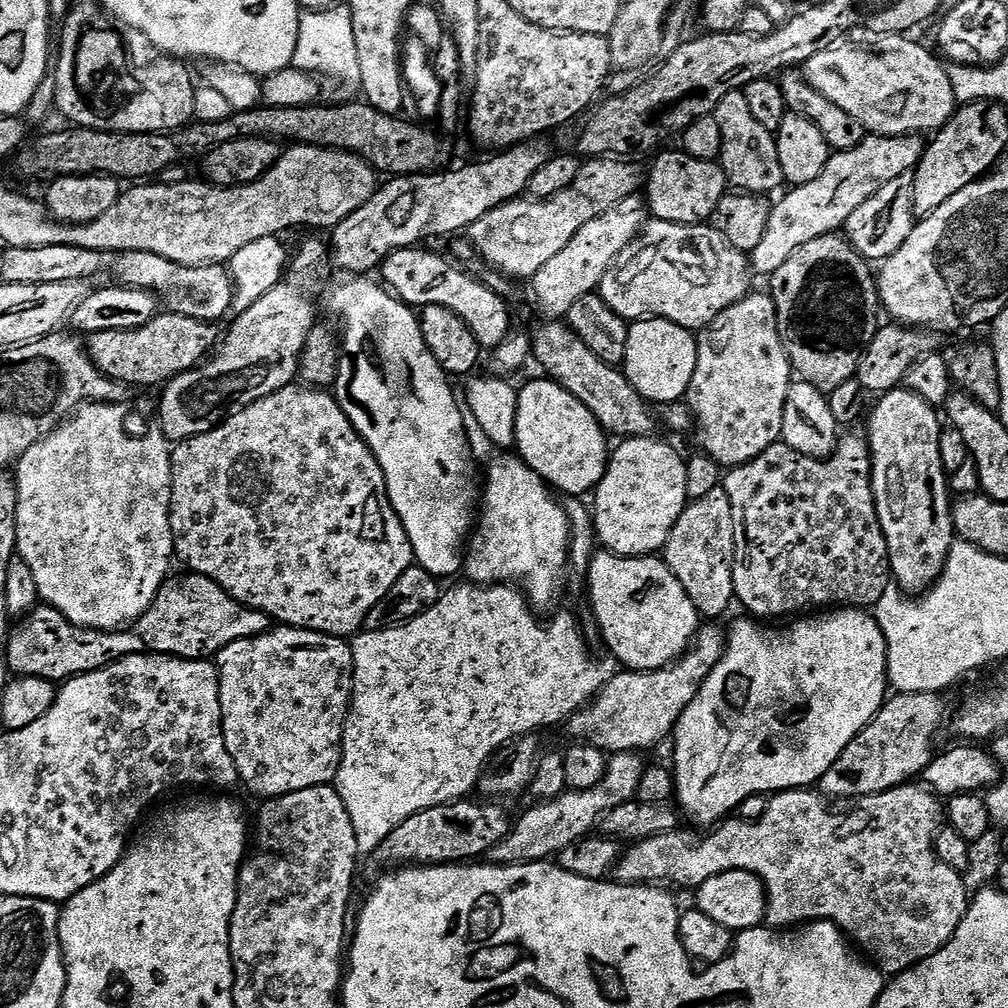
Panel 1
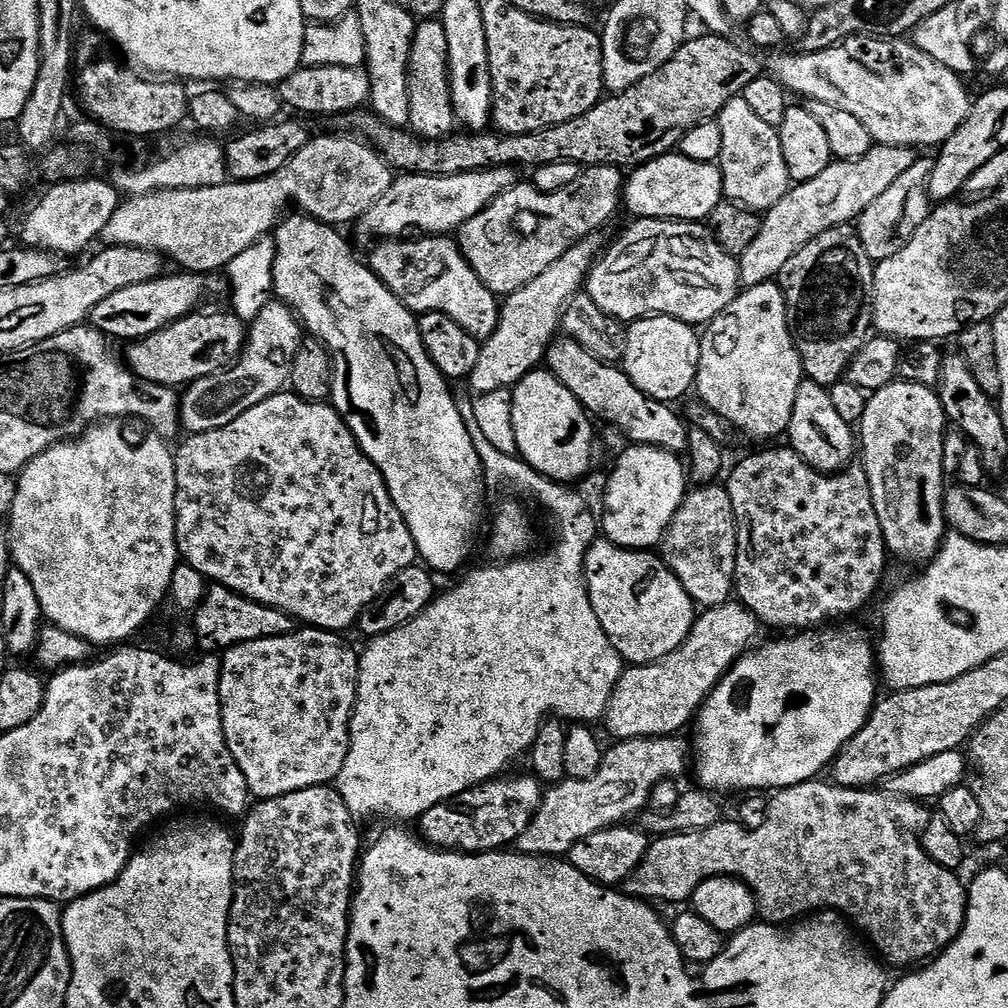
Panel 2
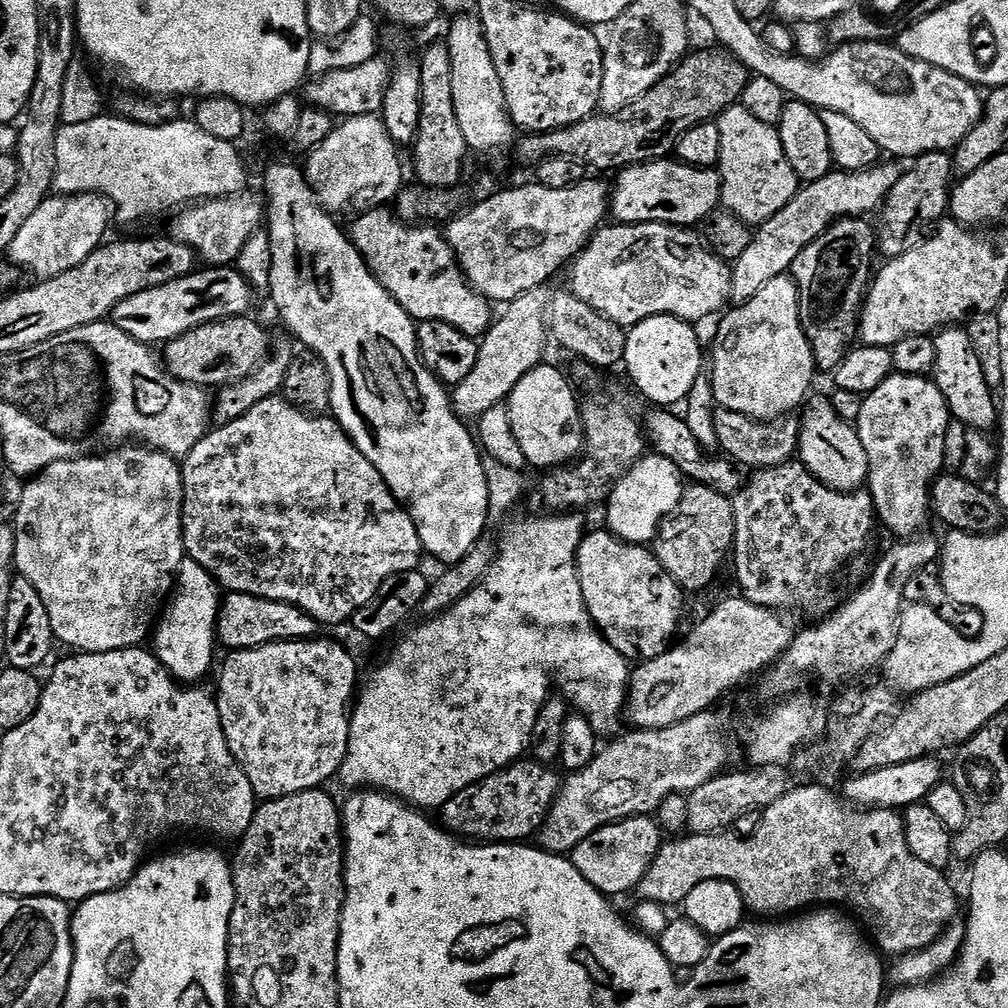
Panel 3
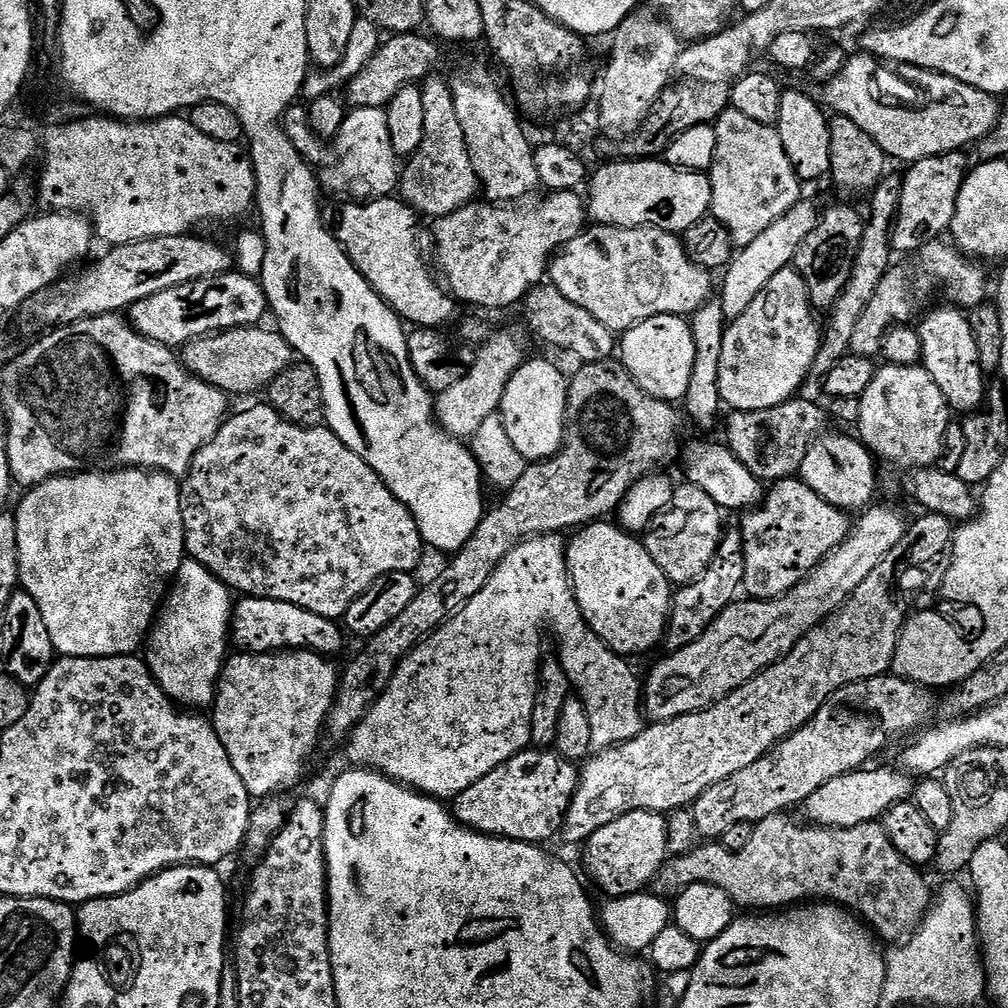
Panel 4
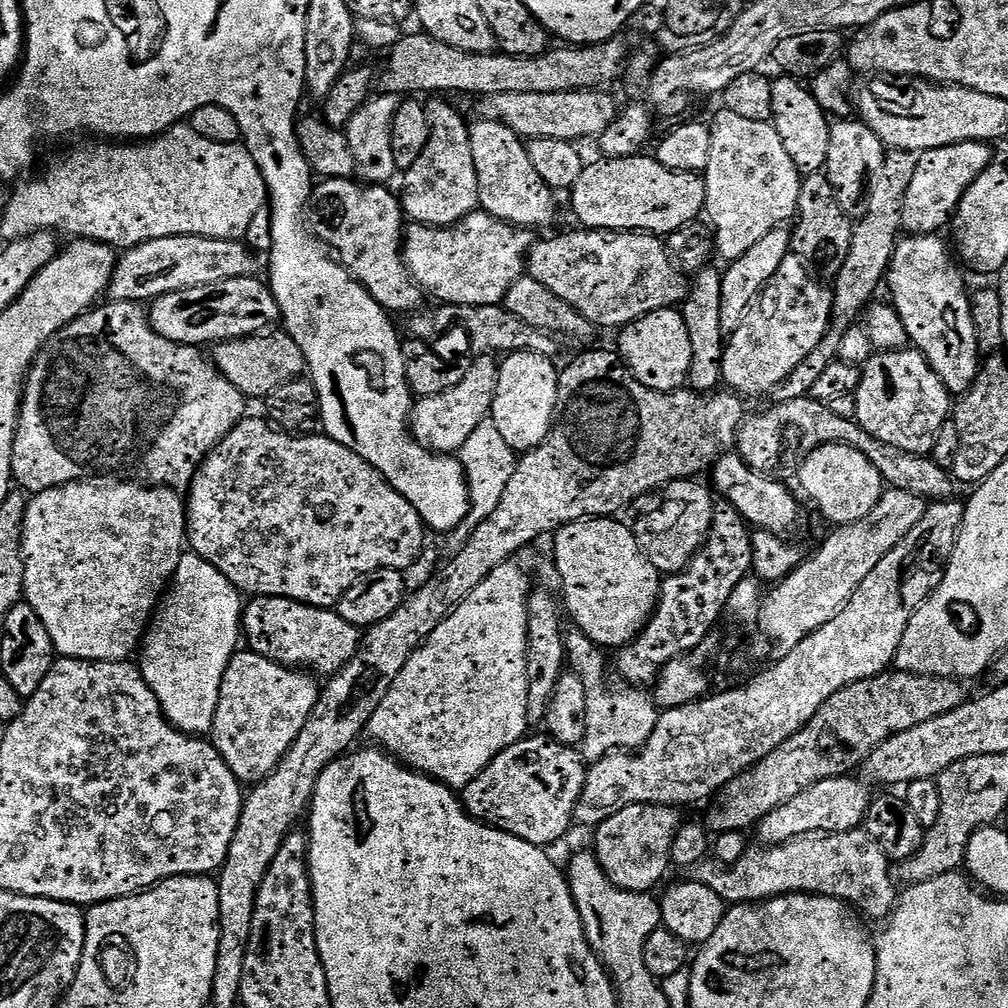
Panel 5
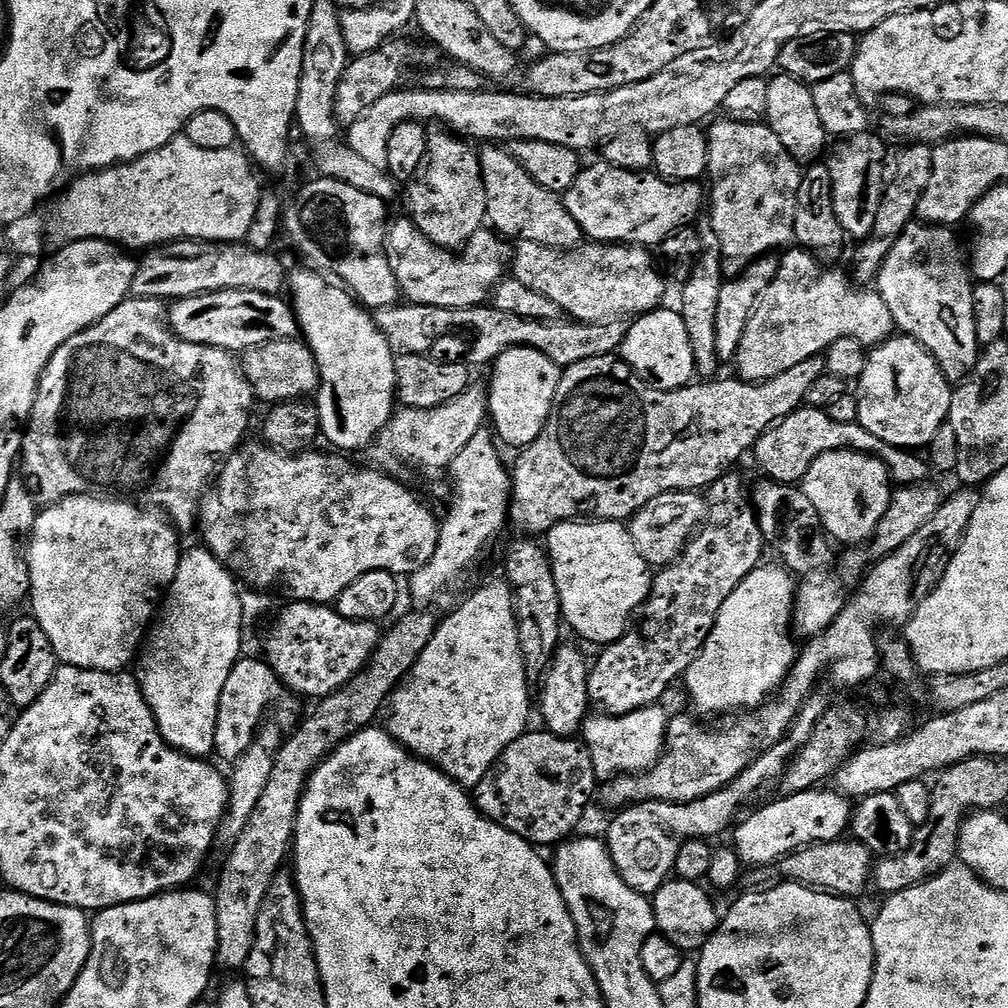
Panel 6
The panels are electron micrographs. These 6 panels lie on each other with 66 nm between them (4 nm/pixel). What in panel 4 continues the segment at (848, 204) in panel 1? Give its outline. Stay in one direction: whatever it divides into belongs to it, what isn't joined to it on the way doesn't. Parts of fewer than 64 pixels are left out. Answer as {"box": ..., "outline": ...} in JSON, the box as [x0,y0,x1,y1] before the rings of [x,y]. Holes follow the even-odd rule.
{"box":[718,199,821,322],"outline":[[[801,199],[782,218],[773,220],[770,226],[762,230],[754,238],[754,242],[743,245],[733,255],[728,267],[723,269],[722,276],[724,281],[718,284],[718,299],[722,304],[722,310],[725,312],[725,318],[728,322],[736,320],[746,310],[750,310],[750,302],[758,298],[760,291],[778,274],[778,270],[789,267],[795,261],[800,243],[814,230],[814,226],[820,220],[821,209],[815,208],[810,201]]]}

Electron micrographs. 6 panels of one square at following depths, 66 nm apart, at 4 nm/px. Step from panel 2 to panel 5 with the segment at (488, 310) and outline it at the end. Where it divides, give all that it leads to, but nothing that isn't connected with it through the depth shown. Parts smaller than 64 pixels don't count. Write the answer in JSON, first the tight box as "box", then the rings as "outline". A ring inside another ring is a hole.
{"box":[315,179,422,313],"outline":[[[325,179],[315,185],[315,203],[332,204],[335,200],[340,200],[340,225],[337,228],[326,229],[323,239],[340,263],[377,300],[385,312],[415,313],[421,307],[422,292],[409,276],[408,269],[404,267],[402,245],[406,217],[401,197],[397,193],[395,196],[388,186],[365,186],[363,183],[360,183],[361,185],[352,183],[356,182],[351,179]]]}

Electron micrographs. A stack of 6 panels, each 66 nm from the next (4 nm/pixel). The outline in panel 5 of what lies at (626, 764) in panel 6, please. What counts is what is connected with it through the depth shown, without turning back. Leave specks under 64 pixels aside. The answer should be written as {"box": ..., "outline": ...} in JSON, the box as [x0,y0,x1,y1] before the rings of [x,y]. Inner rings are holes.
{"box":[566,630,661,762],"outline":[[[572,630],[567,633],[566,643],[568,645],[568,659],[567,663],[570,665],[571,671],[578,678],[582,678],[582,686],[586,686],[586,698],[588,699],[588,739],[586,741],[586,749],[588,748],[588,752],[586,751],[586,756],[589,761],[595,762],[597,760],[603,759],[604,756],[613,755],[621,750],[639,750],[644,747],[645,744],[648,743],[648,739],[652,734],[654,734],[654,730],[656,729],[656,724],[660,720],[661,709],[658,707],[655,699],[651,695],[648,696],[647,691],[641,690],[636,686],[620,686],[624,688],[608,688],[608,672],[610,676],[610,668],[604,665],[604,656],[605,653],[602,651],[600,645],[596,644],[585,632],[579,630]]]}

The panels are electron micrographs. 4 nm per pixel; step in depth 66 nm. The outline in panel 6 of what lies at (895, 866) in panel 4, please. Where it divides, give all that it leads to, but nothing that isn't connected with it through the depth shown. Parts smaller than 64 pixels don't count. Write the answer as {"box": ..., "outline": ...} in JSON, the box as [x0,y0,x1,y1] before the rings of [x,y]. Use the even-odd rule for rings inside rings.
{"box":[778,838,874,898],"outline":[[[841,838],[829,844],[811,844],[808,848],[787,856],[780,861],[778,871],[785,881],[805,884],[822,892],[833,892],[836,896],[860,898],[864,887],[869,887],[874,876],[874,856],[865,844],[855,838]]]}

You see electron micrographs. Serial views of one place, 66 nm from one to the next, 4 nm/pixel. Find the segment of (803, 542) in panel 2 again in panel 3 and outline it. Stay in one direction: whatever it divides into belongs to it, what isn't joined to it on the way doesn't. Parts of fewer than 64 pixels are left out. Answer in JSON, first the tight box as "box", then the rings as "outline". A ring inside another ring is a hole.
{"box":[731,462,874,614],"outline":[[[789,462],[782,466],[773,468],[757,468],[751,473],[752,476],[743,481],[742,487],[735,496],[731,497],[732,509],[734,510],[734,522],[736,523],[736,542],[734,545],[734,560],[736,556],[736,580],[740,583],[739,595],[745,600],[754,602],[763,608],[774,608],[785,610],[784,608],[805,608],[808,612],[824,612],[820,614],[831,614],[836,611],[841,603],[842,596],[832,589],[832,583],[836,580],[836,575],[851,562],[855,556],[860,556],[868,548],[868,539],[872,536],[872,524],[874,525],[874,509],[872,507],[872,495],[866,490],[854,492],[838,492],[833,488],[826,487],[819,480],[809,476],[808,469],[799,462]]]}

